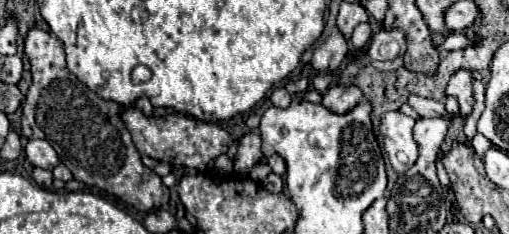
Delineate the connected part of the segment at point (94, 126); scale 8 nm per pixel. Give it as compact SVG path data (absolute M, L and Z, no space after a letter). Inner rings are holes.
M40 28L30 29L25 38L25 54L31 62L33 82L23 104L21 134L29 140L47 140L59 154L59 160L69 166L75 180L115 194L141 212L165 208L169 202L169 188L163 186L153 170L143 166L137 148L131 142L131 134L121 122L121 104L103 100L85 84L81 86L79 78L71 74L65 64L63 42L53 33ZM53 84L57 84L57 88L51 88Z

